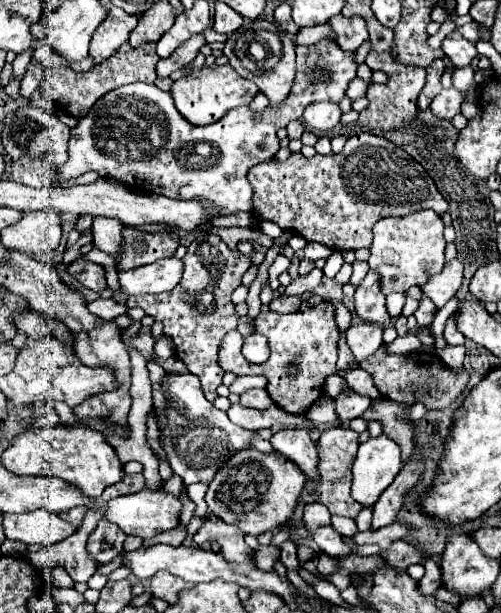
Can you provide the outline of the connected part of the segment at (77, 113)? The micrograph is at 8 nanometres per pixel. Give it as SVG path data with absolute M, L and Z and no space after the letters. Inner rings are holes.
M129 43L121 45L109 59L105 59L103 63L97 63L91 71L87 73L75 73L71 67L53 67L53 69L45 69L45 81L41 85L45 97L49 97L55 107L59 107L59 111L69 113L77 119L83 119L89 109L95 105L97 99L101 99L105 93L117 89L123 83L133 83L133 81L143 81L143 83L153 83L157 79L155 75L155 65L157 65L159 57L155 53L155 43L147 43L141 45L137 49L129 47Z

